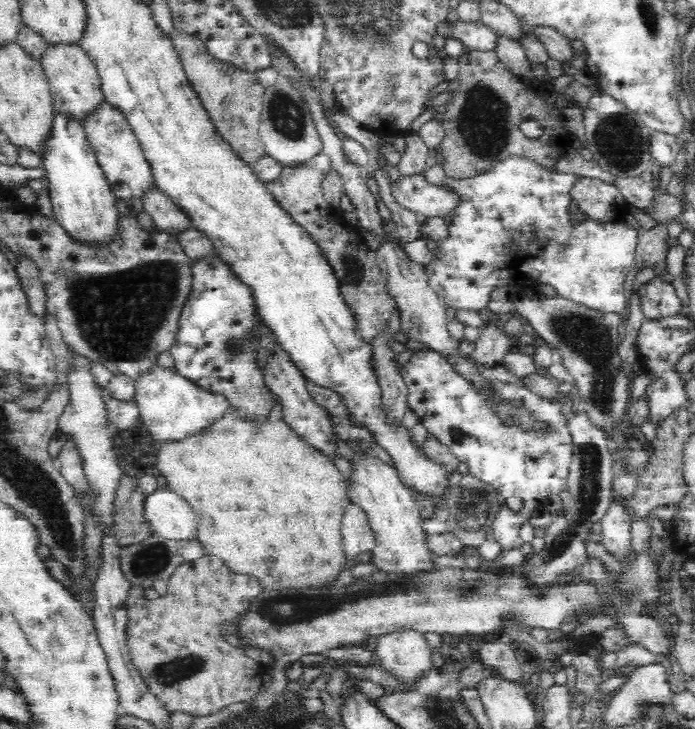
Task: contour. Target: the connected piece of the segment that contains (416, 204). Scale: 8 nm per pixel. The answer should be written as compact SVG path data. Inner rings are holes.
M424 171L420 172L420 174L401 177L401 179L396 182L391 182L390 179L388 179L388 183L390 183L390 195L392 195L392 199L394 199L400 207L415 212L419 216L427 218L445 217L447 211L454 206L454 197L450 197L440 185L427 182Z

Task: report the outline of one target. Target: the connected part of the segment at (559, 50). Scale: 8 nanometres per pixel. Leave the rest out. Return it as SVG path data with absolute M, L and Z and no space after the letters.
M520 20L519 26L521 26L521 34L518 36L518 41L522 42L528 36L533 36L533 38L536 38L545 47L551 59L568 62L573 58L569 40L554 28L548 26L530 26L528 23L522 23Z

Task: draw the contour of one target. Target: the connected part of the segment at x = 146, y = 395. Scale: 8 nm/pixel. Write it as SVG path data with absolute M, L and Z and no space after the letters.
M157 363L135 378L133 399L139 406L139 420L142 420L156 442L194 434L196 430L210 426L210 422L222 416L222 412L230 406L229 399L224 394L204 390L182 376L175 367L163 368Z

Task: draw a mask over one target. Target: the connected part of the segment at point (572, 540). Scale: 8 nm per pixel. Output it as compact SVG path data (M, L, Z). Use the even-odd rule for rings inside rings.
M564 401L564 415L566 415L566 429L572 437L573 459L569 466L569 475L567 478L567 490L570 492L568 504L564 507L562 516L554 516L551 526L545 530L545 547L543 550L535 554L532 558L532 566L530 575L537 579L537 582L550 582L556 579L574 573L577 568L583 567L587 561L586 544L588 541L597 537L598 527L604 518L610 504L614 501L613 495L613 479L618 474L616 465L612 460L612 454L608 451L606 436L598 428L592 426L590 419L584 410L580 407L574 411L570 406L570 402Z

